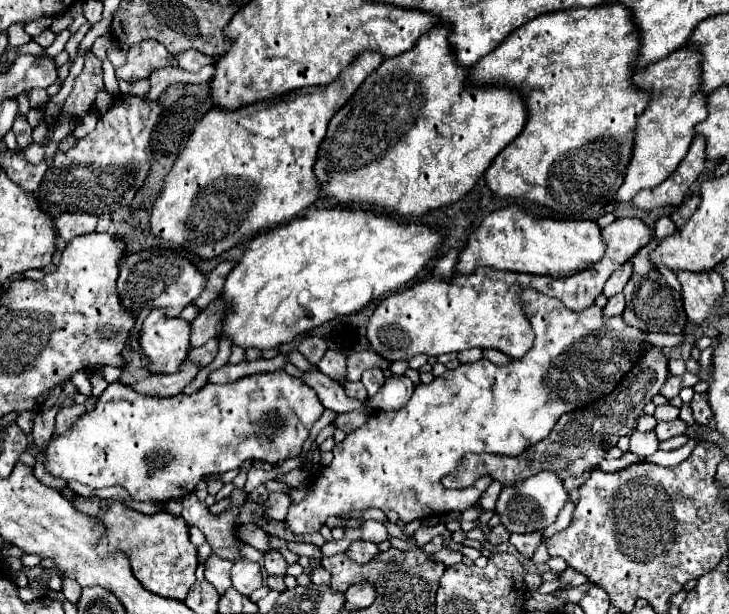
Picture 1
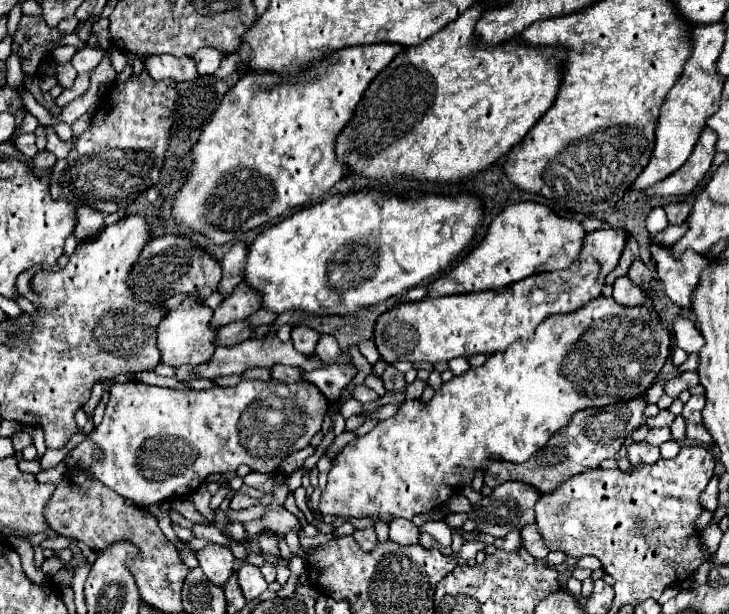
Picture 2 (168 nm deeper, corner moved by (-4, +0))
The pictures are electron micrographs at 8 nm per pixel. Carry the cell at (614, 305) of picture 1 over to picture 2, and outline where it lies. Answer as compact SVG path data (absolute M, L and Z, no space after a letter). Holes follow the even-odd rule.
M624 276L614 282L614 300L622 306L640 306L644 304L644 292Z

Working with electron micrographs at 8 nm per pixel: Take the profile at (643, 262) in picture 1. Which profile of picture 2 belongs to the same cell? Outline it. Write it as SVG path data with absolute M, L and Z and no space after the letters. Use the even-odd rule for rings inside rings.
M682 224L682 228L680 228L680 226L668 226L664 232L658 232L656 236L652 236L652 240L654 240L656 244L660 244L660 246L674 246L676 240L678 240L684 232L686 232L686 224Z

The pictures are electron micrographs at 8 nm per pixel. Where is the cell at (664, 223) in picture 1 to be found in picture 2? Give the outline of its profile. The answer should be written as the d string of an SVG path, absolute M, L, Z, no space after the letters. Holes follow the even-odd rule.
M654 208L654 210L648 214L648 218L646 218L646 228L648 228L648 232L654 236L654 234L662 232L666 226L668 226L668 218L666 218L664 208Z

